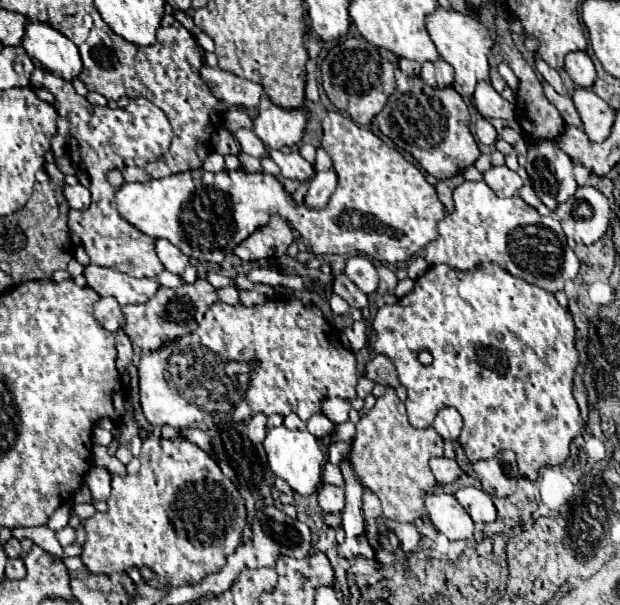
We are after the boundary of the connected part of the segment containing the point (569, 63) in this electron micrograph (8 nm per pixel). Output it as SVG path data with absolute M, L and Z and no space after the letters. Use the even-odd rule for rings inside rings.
M576 51L576 53L568 53L566 55L566 63L564 63L566 73L572 77L572 81L578 87L592 87L596 81L596 69L592 59L584 53L584 51Z

